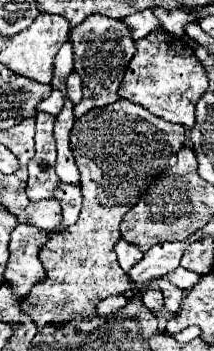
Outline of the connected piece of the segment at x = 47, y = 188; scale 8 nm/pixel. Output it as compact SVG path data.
M37 113L37 133L35 133L35 157L29 161L29 181L27 181L27 197L29 201L53 199L55 189L59 187L59 177L55 175L55 139L53 125L55 115Z

